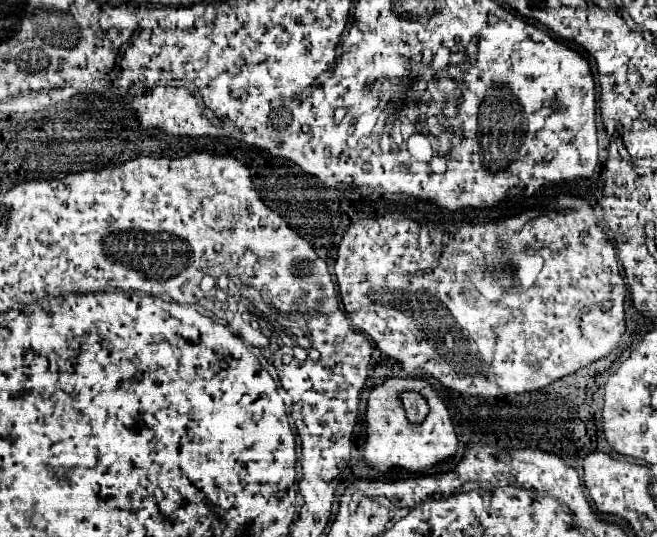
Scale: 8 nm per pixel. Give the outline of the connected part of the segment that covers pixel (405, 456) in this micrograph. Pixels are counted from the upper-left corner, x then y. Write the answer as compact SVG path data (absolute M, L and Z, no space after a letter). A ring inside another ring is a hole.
M420 377L388 379L380 387L372 389L368 397L368 407L366 407L366 427L368 427L368 435L362 447L362 459L368 467L376 469L378 475L388 475L394 465L410 473L424 473L436 467L438 463L454 459L458 453L458 437L456 437L450 413L444 401L430 387L430 383ZM404 391L416 391L428 401L430 413L424 423L410 425L406 419L406 413L392 413L392 411L404 411L400 401L400 393Z

